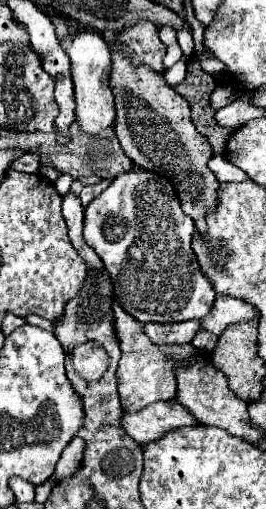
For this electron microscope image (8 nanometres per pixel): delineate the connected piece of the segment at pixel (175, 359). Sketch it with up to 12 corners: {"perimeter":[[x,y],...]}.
{"perimeter":[[114,304],[126,412],[176,396],[192,344],[158,346]]}

